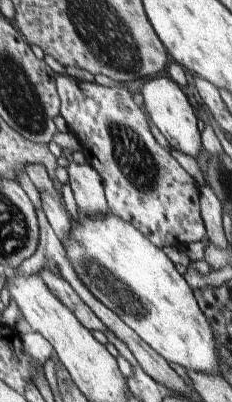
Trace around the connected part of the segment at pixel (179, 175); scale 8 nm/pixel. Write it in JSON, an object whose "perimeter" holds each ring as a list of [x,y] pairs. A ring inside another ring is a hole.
{"perimeter":[[[56,73],[56,89],[60,98],[60,115],[80,143],[87,164],[101,175],[110,211],[140,230],[160,249],[165,246],[185,249],[190,242],[203,240],[206,228],[200,213],[199,185],[171,153],[155,141],[143,110],[135,104],[127,86],[105,87]]]}

